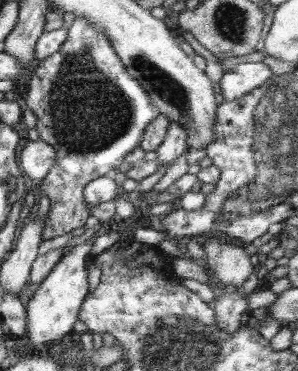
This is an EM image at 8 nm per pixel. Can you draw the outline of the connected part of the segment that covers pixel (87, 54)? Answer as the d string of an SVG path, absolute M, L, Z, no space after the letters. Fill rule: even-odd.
M78 16L67 29L67 38L58 52L40 60L32 68L26 80L26 103L28 109L38 116L36 129L39 139L51 145L56 151L56 165L50 169L48 175L40 185L40 194L50 198L50 210L42 231L43 240L51 240L70 229L84 227L88 219L88 205L84 199L84 190L94 179L113 174L122 169L126 157L140 145L140 140L146 131L146 126L154 121L161 113L161 109L153 103L149 91L130 75L121 56L114 50L104 30L98 30L90 20Z

